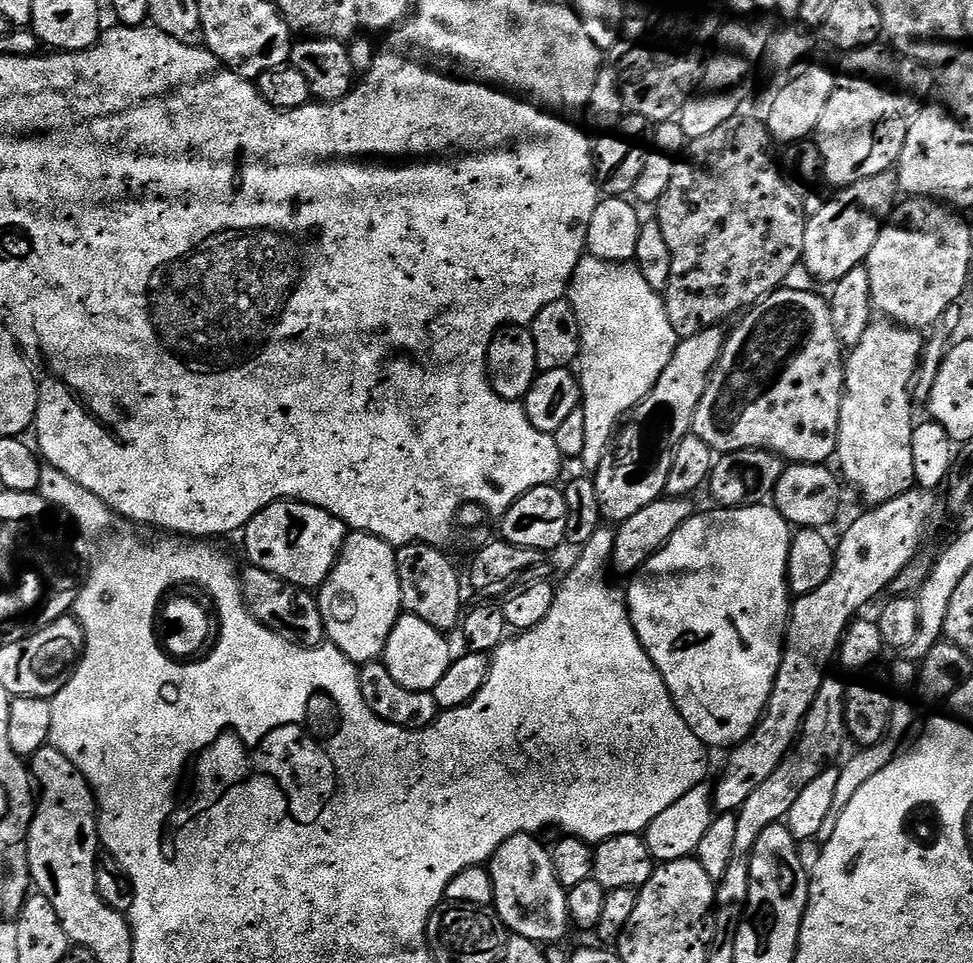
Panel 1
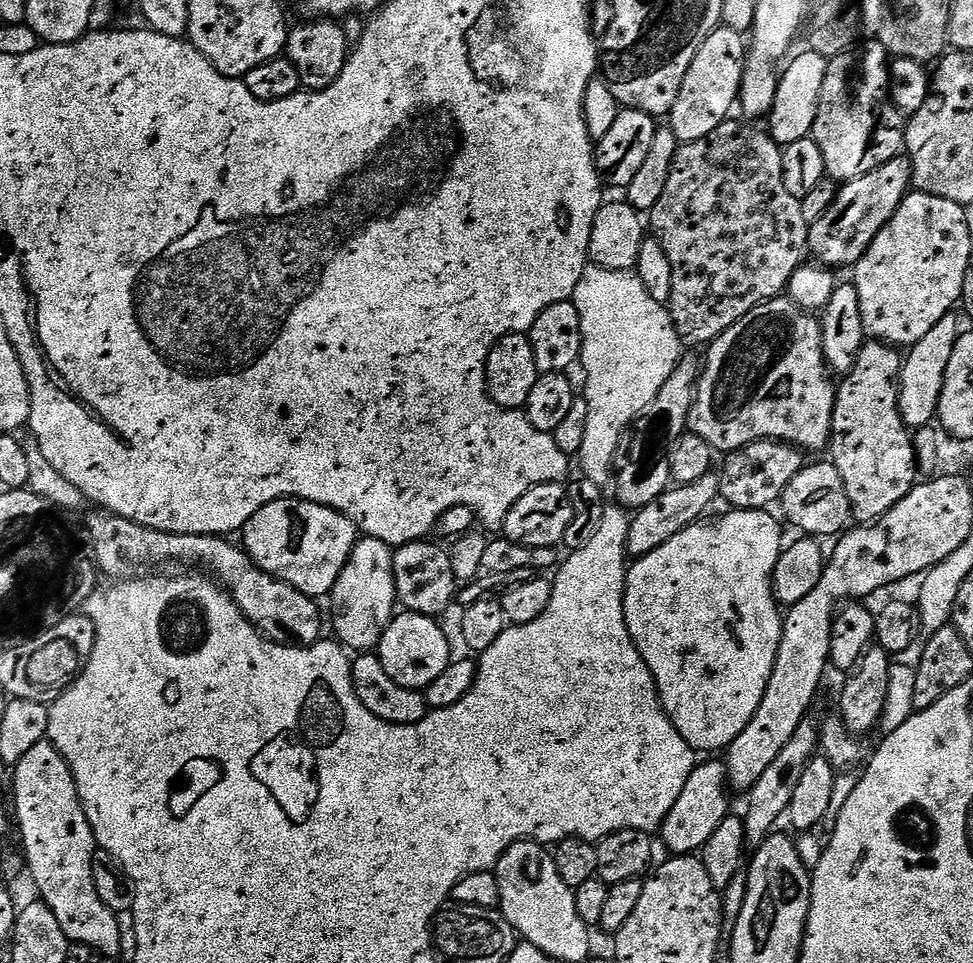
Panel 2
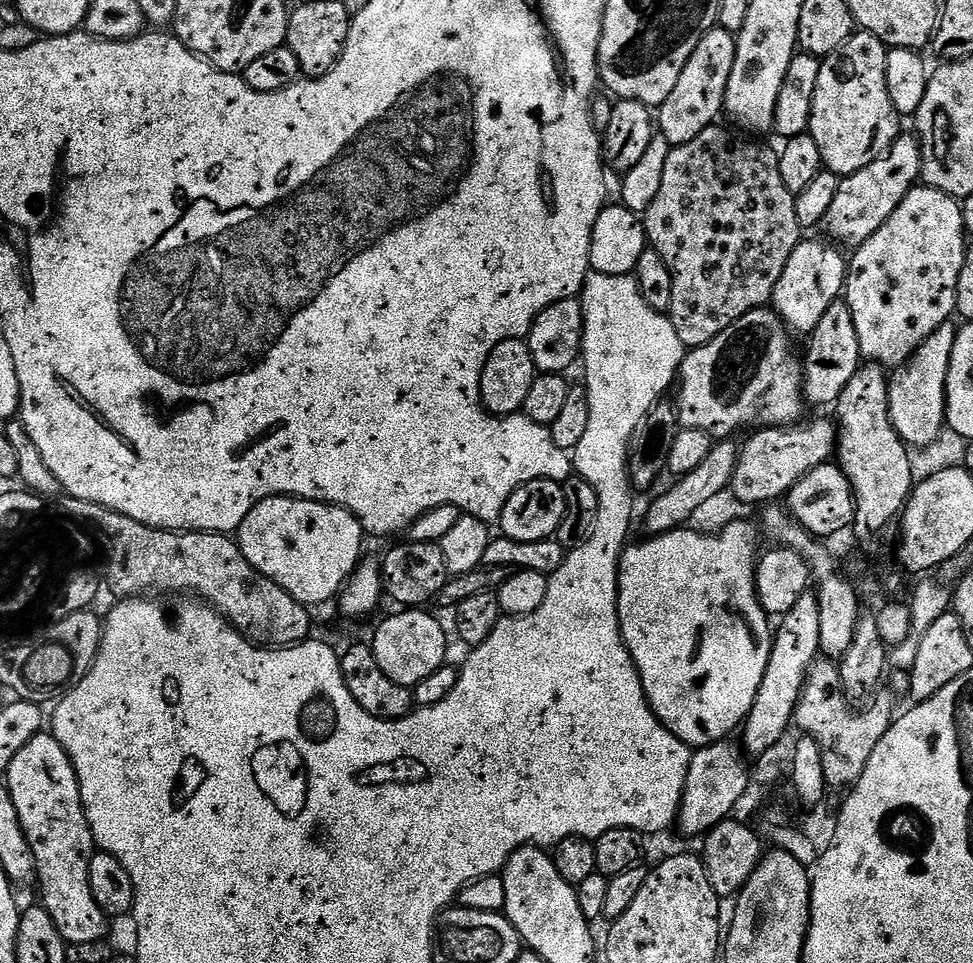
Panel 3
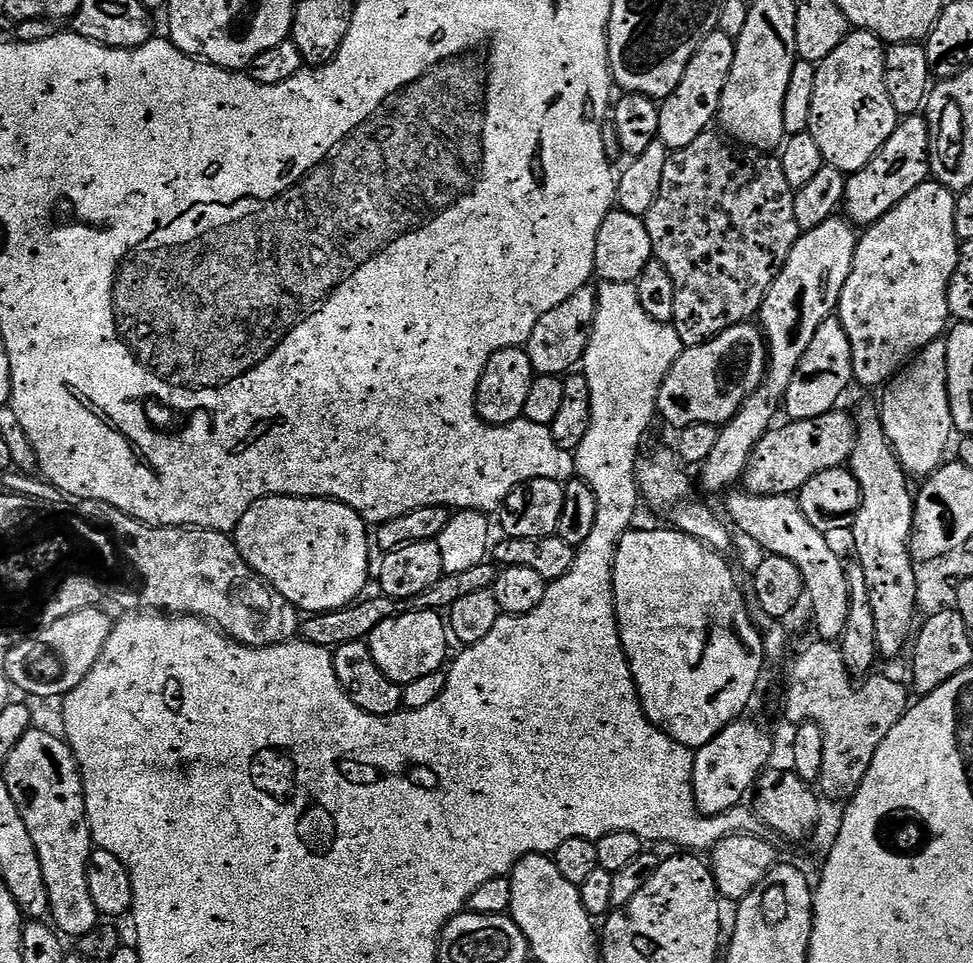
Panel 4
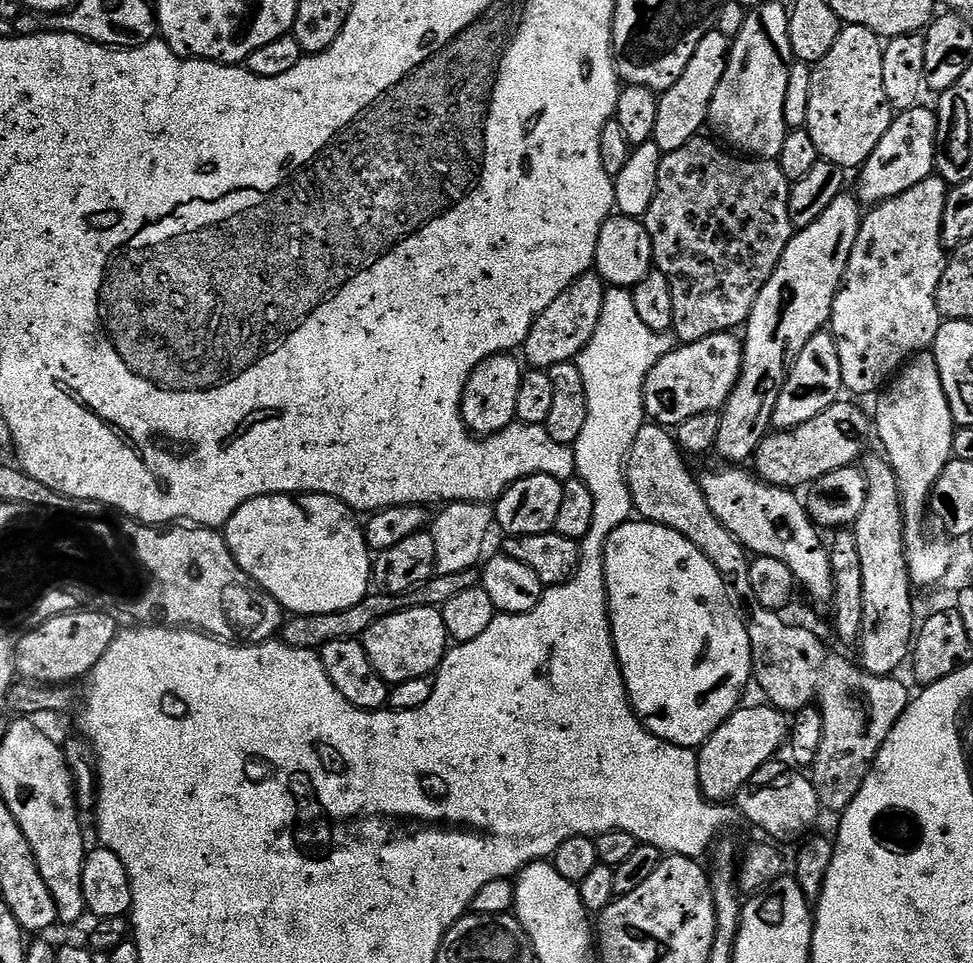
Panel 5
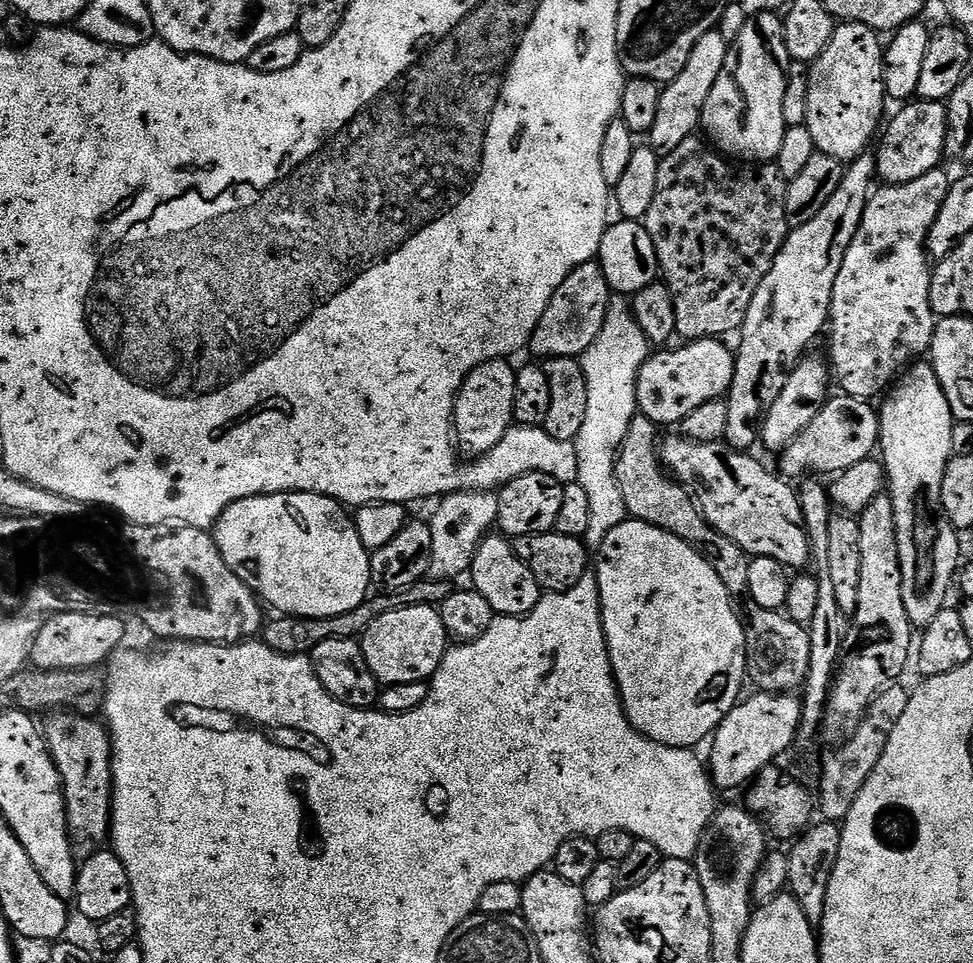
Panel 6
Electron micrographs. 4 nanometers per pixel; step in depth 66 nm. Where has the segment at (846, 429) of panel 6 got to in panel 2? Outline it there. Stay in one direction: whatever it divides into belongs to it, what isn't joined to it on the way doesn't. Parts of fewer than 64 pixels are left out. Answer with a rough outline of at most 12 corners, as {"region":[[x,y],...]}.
{"region":[[759,440],[723,457],[719,499],[768,510],[804,468],[793,444]]}

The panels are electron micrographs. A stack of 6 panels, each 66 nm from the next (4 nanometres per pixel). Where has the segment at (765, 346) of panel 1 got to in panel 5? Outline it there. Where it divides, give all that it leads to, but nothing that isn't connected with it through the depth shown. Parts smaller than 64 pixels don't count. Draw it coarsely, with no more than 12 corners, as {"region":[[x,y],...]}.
{"region":[[715,332],[666,353],[646,378],[647,419],[720,412],[741,337]]}

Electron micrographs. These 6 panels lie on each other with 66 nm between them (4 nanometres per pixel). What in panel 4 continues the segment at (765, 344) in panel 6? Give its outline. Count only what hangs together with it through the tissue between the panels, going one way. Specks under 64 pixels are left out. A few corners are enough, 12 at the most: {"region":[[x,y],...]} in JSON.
{"region":[[857,229],[796,239],[758,313],[764,378],[720,428],[699,487],[741,483],[818,326],[837,311]]}

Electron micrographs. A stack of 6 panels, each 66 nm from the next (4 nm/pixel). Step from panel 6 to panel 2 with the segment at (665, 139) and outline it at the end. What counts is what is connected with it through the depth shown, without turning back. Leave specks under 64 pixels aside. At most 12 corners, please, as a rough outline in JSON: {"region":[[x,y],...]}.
{"region":[[723,26],[698,46],[670,127],[706,138],[740,95],[745,33]]}

